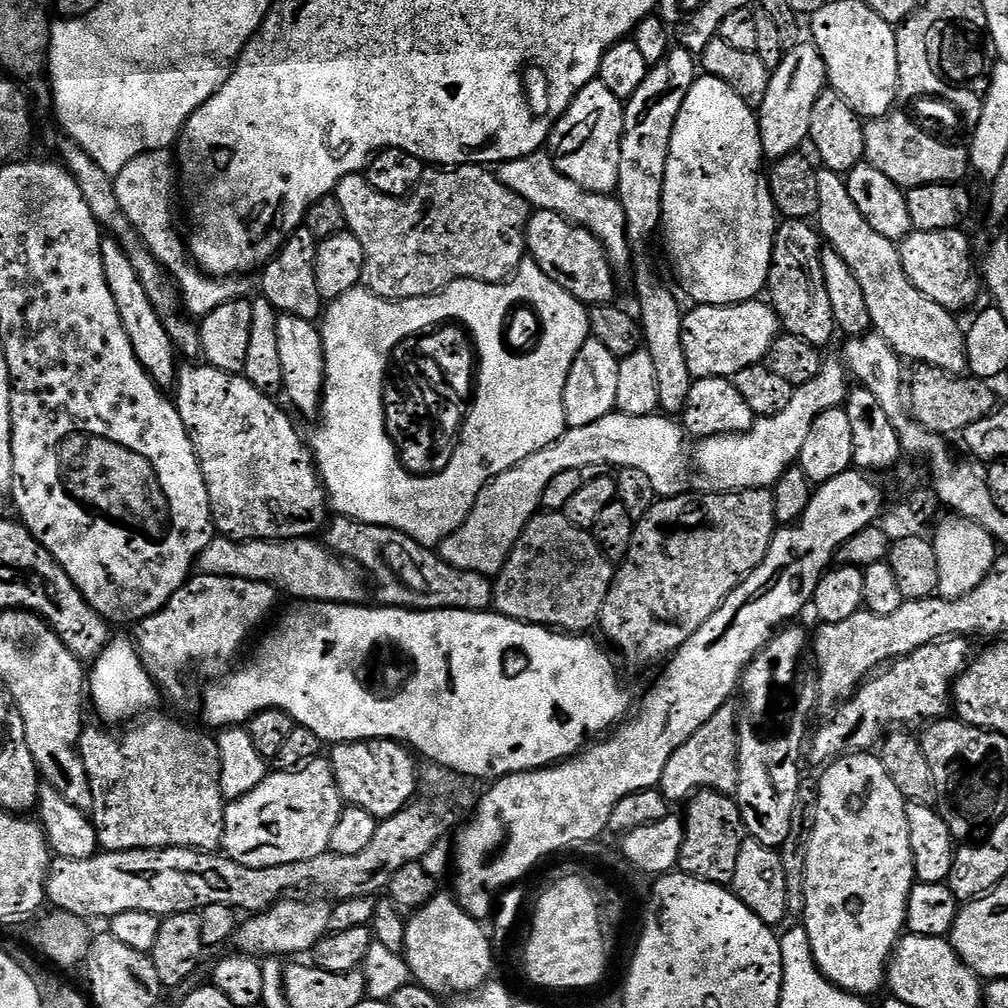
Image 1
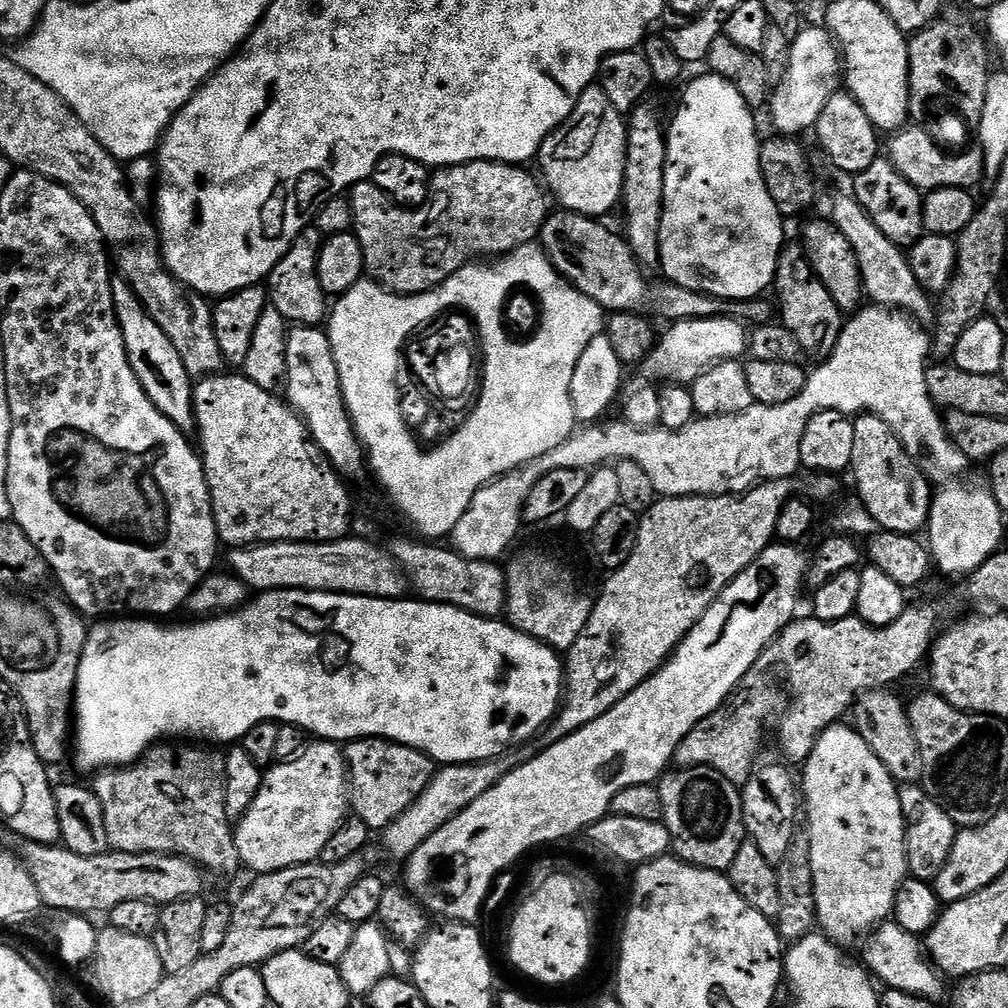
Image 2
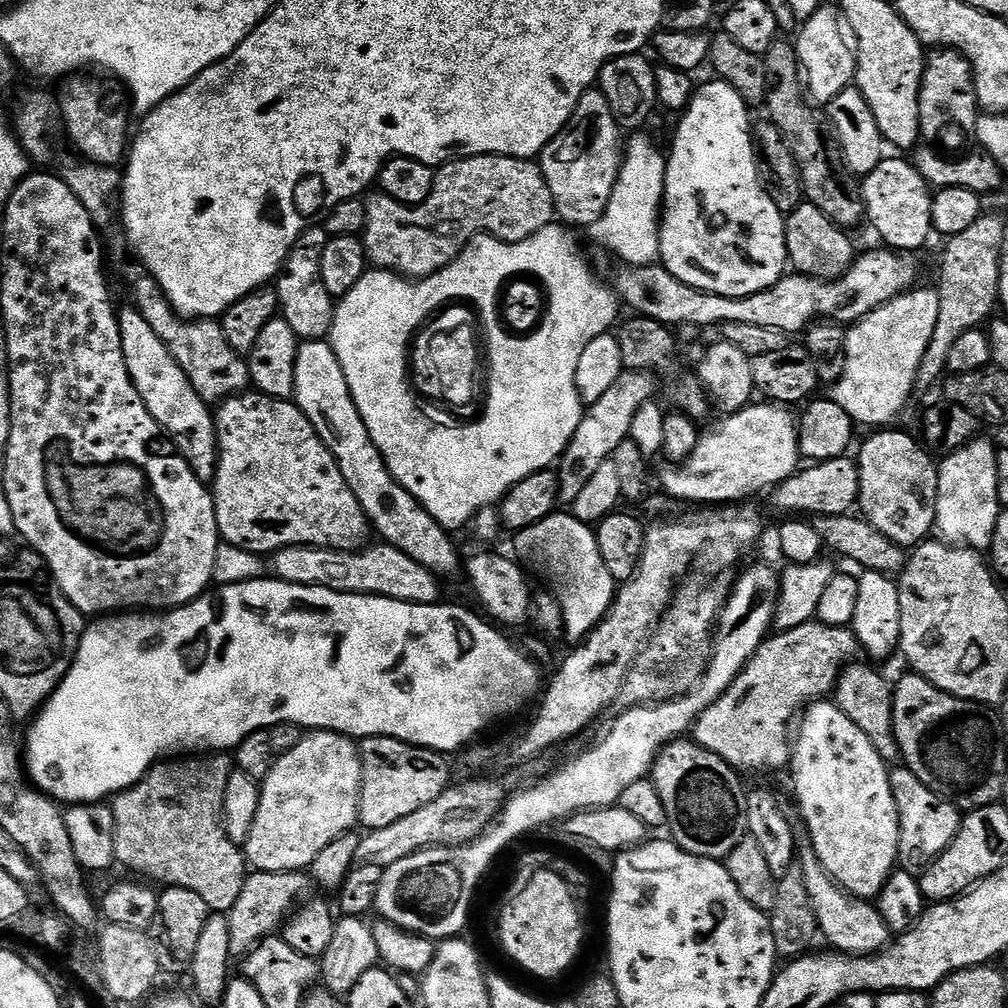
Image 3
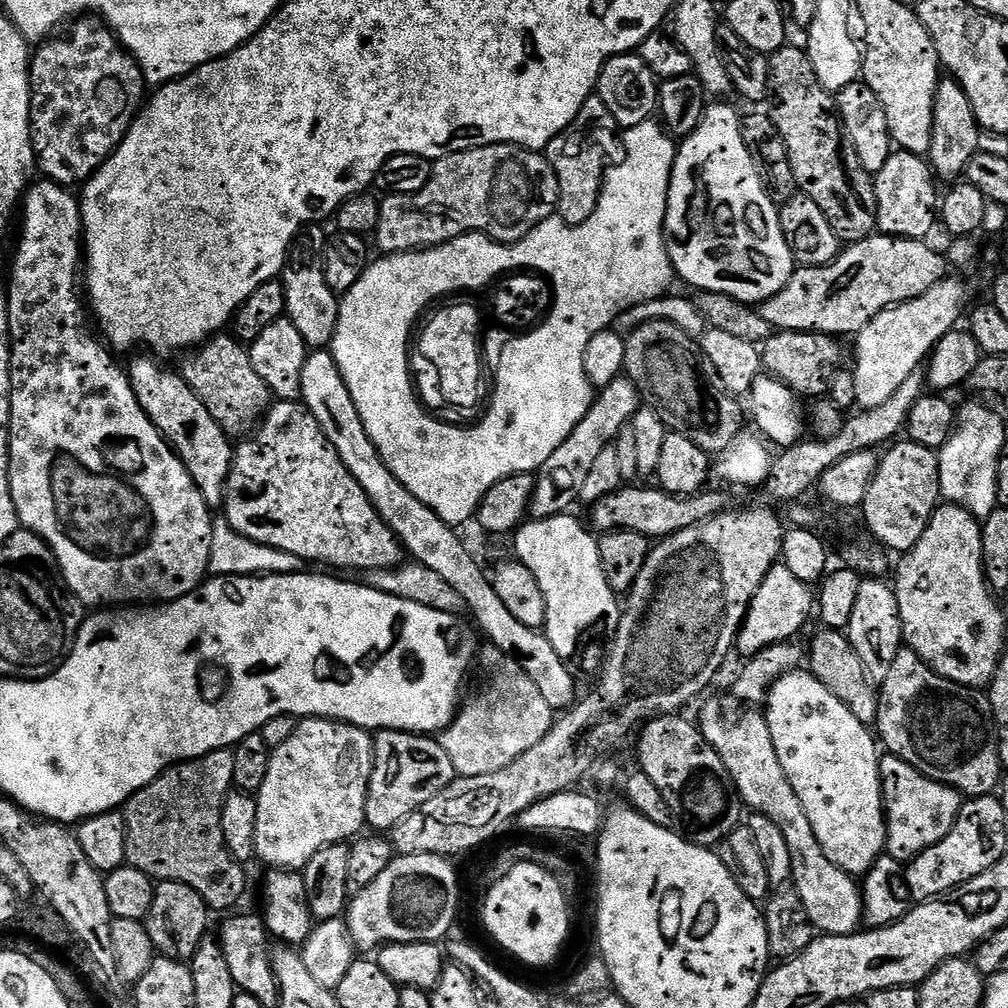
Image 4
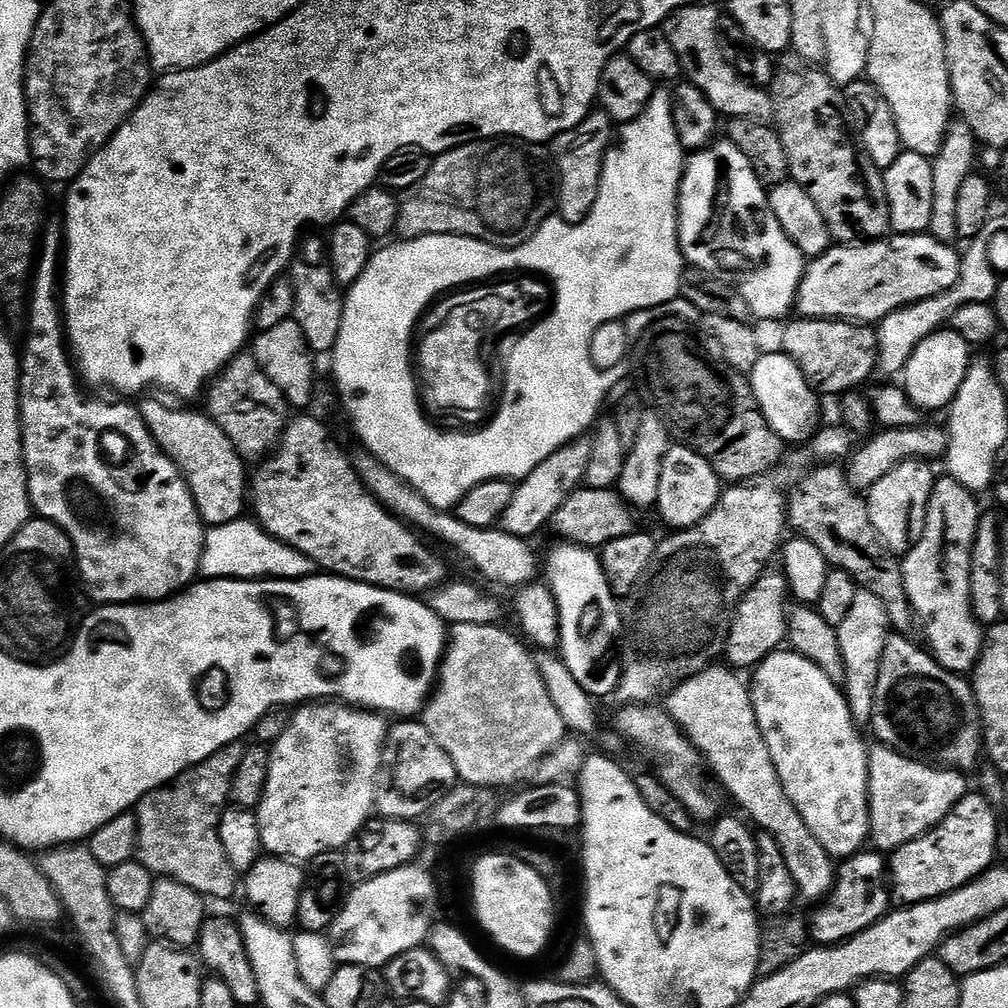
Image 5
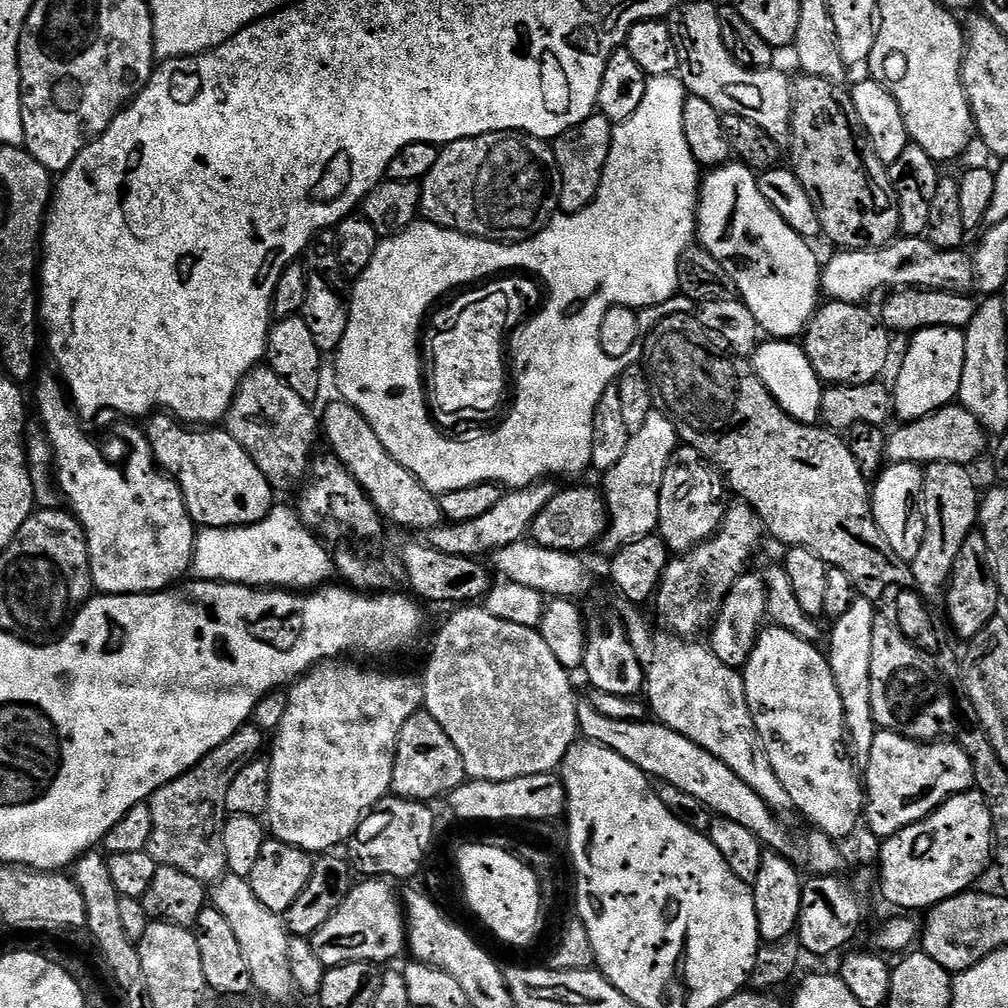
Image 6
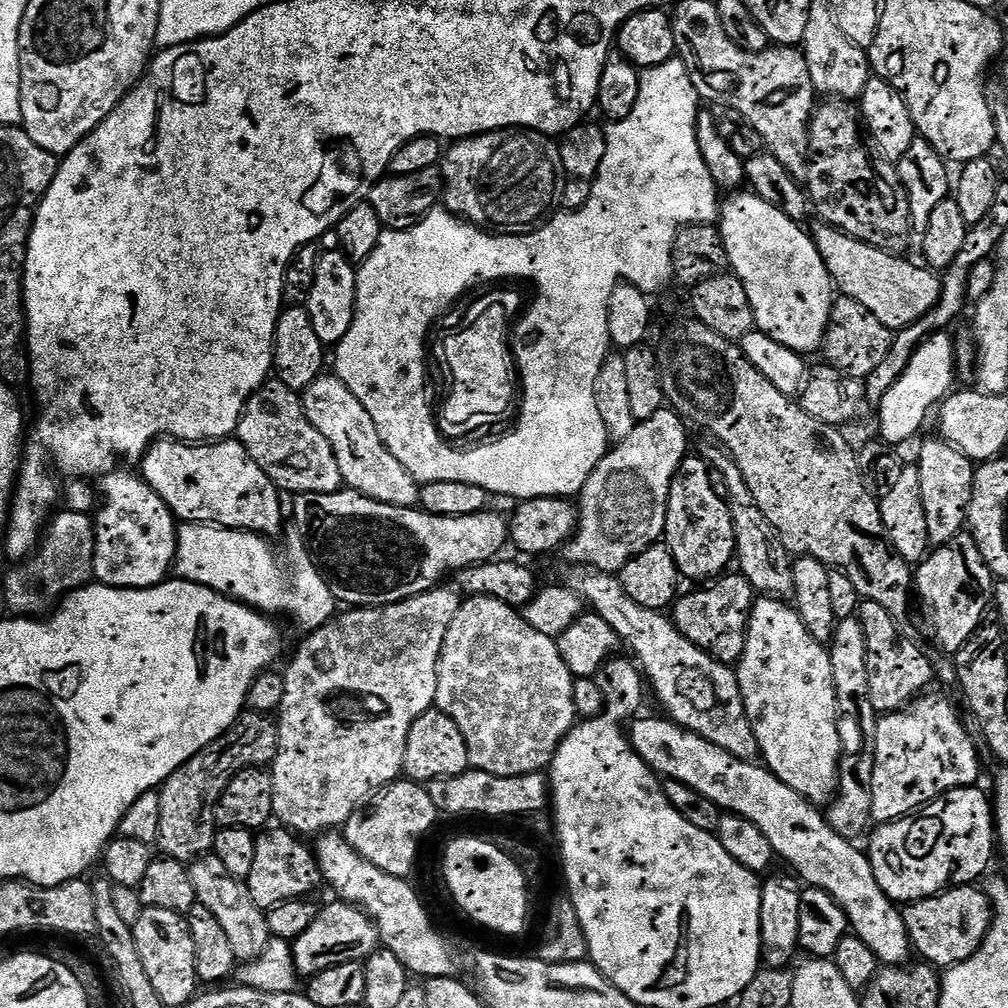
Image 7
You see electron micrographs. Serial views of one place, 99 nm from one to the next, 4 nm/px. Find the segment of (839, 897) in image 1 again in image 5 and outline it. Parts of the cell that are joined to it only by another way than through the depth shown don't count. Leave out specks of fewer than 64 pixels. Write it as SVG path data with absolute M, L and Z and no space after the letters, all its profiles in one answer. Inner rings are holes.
M791 650L771 652L765 660L756 665L751 676L750 691L756 721L762 730L762 738L770 750L770 758L774 762L774 770L778 774L778 778L782 782L790 802L794 802L794 806L798 806L798 814L802 814L802 819L805 820L806 826L810 826L810 831L813 832L814 838L818 838L818 842L822 842L822 846L831 856L834 858L847 858L856 855L870 840L870 825L868 823L868 754L870 748L869 745L864 745L864 740L860 737L859 730L856 729L859 728L857 721L852 719L841 685L830 679L817 664L810 662L810 658L806 658L802 654Z

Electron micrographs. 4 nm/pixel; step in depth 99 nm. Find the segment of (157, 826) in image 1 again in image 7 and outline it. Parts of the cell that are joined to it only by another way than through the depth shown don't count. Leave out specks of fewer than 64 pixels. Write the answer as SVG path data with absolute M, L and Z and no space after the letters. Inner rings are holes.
M248 710L215 742L194 754L190 762L180 767L159 789L162 802L159 851L185 862L209 855L216 841L216 807L222 798L222 790L226 790L234 774L247 768L271 765L276 758L279 737L280 729L271 715Z

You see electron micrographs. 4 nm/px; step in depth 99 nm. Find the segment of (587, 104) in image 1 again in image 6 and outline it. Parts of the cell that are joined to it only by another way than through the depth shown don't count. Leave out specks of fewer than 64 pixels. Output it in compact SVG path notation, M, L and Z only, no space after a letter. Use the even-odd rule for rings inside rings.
M593 114L585 118L581 124L566 130L551 141L554 158L558 162L558 170L562 174L562 194L559 211L565 216L573 216L575 212L586 210L600 189L602 174L606 170L606 162L610 158L612 145L612 129L614 125L602 115Z

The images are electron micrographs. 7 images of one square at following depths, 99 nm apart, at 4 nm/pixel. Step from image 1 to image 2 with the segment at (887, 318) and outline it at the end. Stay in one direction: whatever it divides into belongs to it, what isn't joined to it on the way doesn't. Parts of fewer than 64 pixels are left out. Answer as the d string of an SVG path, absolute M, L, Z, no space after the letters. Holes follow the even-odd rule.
M851 194L836 196L832 200L832 213L830 219L837 230L846 234L846 242L854 250L860 267L860 278L864 281L864 290L873 305L899 310L917 321L931 321L934 316L934 304L929 293L925 292L914 278L908 265L907 255L902 251L901 245L890 242L882 230L874 226L874 222L862 210L862 206Z

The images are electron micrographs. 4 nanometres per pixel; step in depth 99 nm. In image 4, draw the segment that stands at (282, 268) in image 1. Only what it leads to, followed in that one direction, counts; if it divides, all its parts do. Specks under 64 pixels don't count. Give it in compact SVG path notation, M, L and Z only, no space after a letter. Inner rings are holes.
M305 226L300 229L284 262L282 279L286 290L286 319L294 322L298 334L308 344L309 349L324 350L331 345L334 334L338 330L338 314L341 297L330 290L330 282L326 282L324 269L324 246L326 232L320 226Z

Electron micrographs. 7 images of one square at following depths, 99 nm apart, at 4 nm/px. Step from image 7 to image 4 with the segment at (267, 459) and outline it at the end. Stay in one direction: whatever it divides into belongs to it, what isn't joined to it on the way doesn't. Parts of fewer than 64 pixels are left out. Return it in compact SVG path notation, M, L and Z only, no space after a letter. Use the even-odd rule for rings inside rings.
M217 334L189 356L192 357L182 367L182 375L190 390L194 390L194 394L202 398L214 422L218 422L218 426L222 426L222 430L230 438L247 437L274 403L272 391L254 371L254 362L250 362L248 348L235 335Z

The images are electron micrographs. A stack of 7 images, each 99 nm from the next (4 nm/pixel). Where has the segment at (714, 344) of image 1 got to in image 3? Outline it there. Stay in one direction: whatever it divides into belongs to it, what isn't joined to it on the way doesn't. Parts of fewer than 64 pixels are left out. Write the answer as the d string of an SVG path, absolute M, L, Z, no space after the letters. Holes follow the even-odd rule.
M626 370L598 398L598 402L587 405L586 415L581 420L574 438L568 443L568 449L558 461L558 475L560 477L560 504L570 506L578 494L582 494L582 489L586 482L590 482L590 477L597 472L598 466L602 466L607 460L612 458L614 450L632 435L634 426L634 414L643 404L649 403L656 392L656 380L652 372L633 372Z

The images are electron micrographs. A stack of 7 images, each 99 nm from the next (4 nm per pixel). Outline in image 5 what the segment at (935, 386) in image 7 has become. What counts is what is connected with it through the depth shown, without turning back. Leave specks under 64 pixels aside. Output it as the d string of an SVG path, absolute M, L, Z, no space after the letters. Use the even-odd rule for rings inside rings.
M941 330L932 332L920 345L914 350L914 354L908 360L908 365L904 367L902 373L902 387L908 393L913 402L922 410L927 410L929 413L947 409L952 403L952 399L958 394L958 386L962 386L962 382L966 378L969 366L972 365L974 359L973 349L966 342L964 336L959 336L958 333L951 330Z

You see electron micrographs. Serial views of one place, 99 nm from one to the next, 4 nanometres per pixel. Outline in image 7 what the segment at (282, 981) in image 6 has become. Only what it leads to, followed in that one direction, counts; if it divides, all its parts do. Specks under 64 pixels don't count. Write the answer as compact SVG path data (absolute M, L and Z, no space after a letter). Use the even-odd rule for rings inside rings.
M215 854L199 856L191 861L188 873L190 883L194 886L197 904L206 906L214 918L223 926L230 941L230 947L234 949L237 961L247 962L258 958L268 948L270 939L268 934L268 918L265 909L258 907L254 898L250 898L250 890L247 883L236 880L226 870L222 858Z

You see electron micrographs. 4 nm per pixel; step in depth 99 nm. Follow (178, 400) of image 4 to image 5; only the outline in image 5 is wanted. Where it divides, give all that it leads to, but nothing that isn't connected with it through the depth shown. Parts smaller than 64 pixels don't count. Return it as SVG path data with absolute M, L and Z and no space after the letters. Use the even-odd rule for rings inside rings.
M160 400L139 401L138 407L156 445L184 475L196 510L205 525L229 524L241 519L250 500L250 476L247 471L244 473L245 461L240 453L211 416L203 411L191 412L188 406L171 408Z

